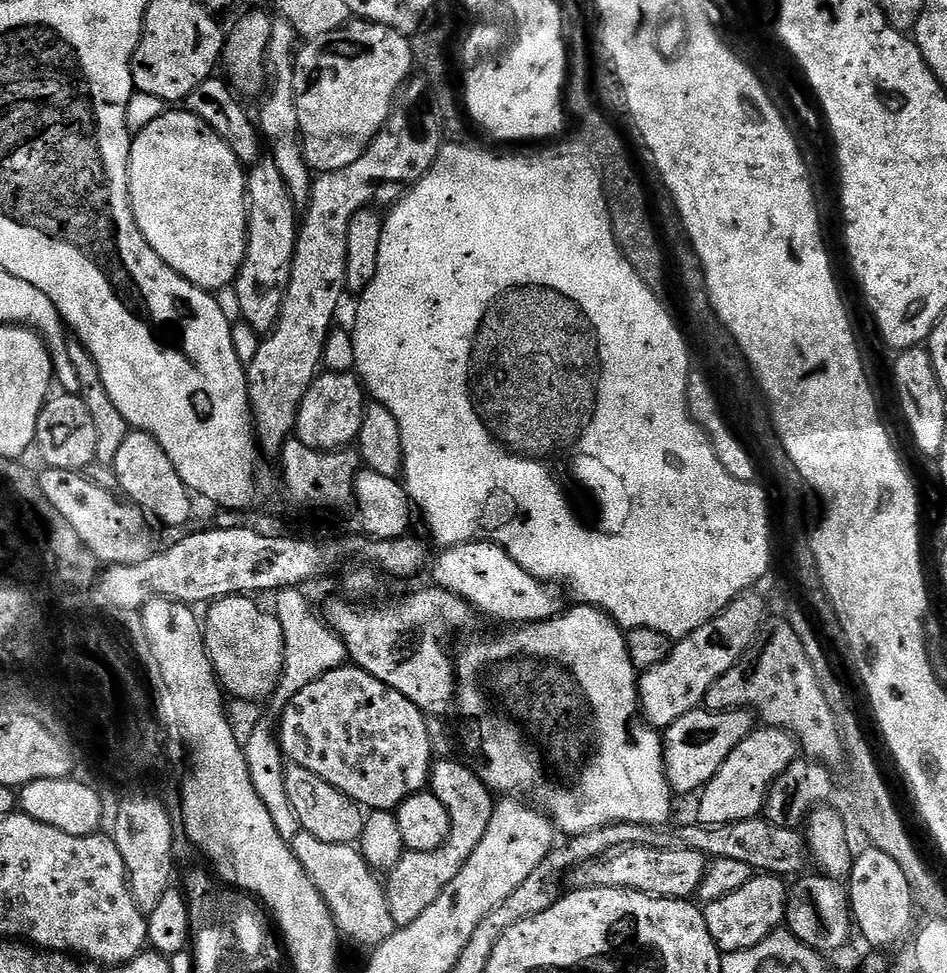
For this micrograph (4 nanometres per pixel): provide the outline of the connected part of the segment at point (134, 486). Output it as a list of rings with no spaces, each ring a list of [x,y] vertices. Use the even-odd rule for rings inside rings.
[[[129,431],[122,446],[118,446],[118,454],[110,468],[116,474],[119,491],[139,508],[145,517],[153,521],[156,519],[168,528],[180,528],[191,518],[193,493],[189,492],[182,478],[178,478],[178,470],[174,470],[174,462],[166,458],[166,450],[162,450],[162,446],[158,446],[156,439],[148,432]]]

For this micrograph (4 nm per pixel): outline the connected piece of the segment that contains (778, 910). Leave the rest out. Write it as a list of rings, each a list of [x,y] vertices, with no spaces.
[[[775,874],[753,875],[742,890],[734,890],[717,900],[707,901],[702,911],[706,918],[706,930],[720,947],[721,953],[741,952],[761,944],[785,923],[789,889],[785,881]]]

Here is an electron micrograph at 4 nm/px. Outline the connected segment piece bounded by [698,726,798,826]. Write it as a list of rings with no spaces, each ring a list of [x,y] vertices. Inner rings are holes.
[[[761,727],[753,730],[722,762],[718,774],[704,785],[699,793],[699,823],[705,826],[755,820],[763,813],[764,801],[768,799],[768,791],[790,766],[798,759],[798,745],[792,739],[791,732],[783,728]],[[761,731],[761,732],[760,732]]]

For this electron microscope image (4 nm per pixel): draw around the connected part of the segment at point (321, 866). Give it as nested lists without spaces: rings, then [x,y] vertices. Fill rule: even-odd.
[[[303,830],[290,843],[292,852],[322,894],[337,929],[343,935],[345,933],[366,948],[376,947],[393,936],[398,926],[390,914],[387,889],[381,881],[378,882],[377,875],[355,845],[322,842]]]

